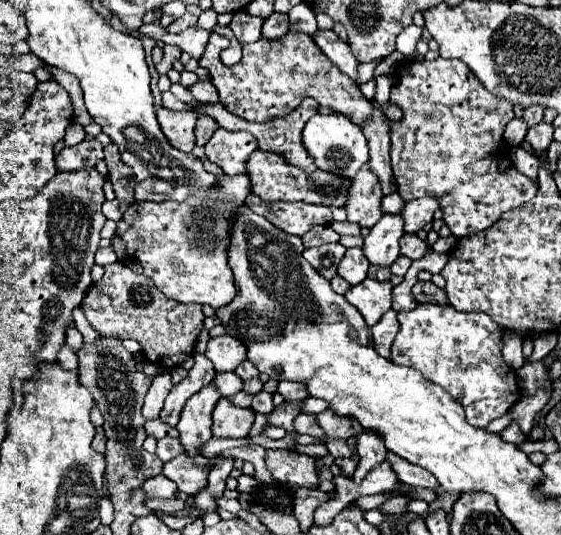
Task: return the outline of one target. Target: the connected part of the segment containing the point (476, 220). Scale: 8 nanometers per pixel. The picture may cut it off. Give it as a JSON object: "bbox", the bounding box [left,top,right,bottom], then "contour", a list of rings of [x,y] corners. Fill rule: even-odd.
{"bbox":[388,58,538,238],"contour":[[[436,58],[436,60],[422,60],[422,62],[402,62],[400,66],[396,66],[394,70],[394,84],[392,84],[392,92],[390,92],[390,104],[396,104],[402,110],[402,120],[398,122],[388,122],[390,124],[390,156],[392,156],[392,170],[394,170],[394,178],[398,184],[398,194],[404,198],[404,202],[416,200],[420,196],[438,196],[440,198],[440,208],[444,210],[444,222],[448,224],[448,228],[452,230],[452,234],[456,238],[464,238],[464,236],[472,236],[476,232],[482,232],[486,228],[490,228],[504,212],[518,208],[524,202],[530,202],[536,192],[538,192],[538,184],[532,182],[528,176],[520,174],[516,168],[510,168],[506,172],[498,170],[498,146],[496,142],[502,140],[502,132],[506,128],[506,124],[514,118],[514,104],[510,104],[510,100],[502,100],[498,96],[492,96],[490,92],[486,92],[486,88],[480,84],[480,80],[476,80],[476,76],[472,76],[470,68],[462,62],[462,60],[444,60],[444,58]]]}

